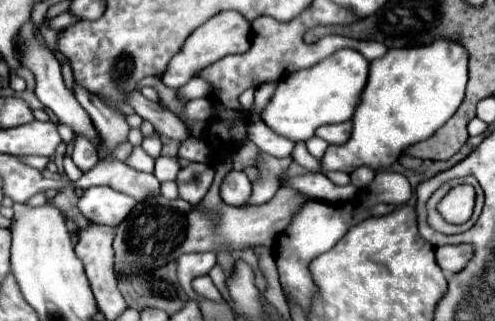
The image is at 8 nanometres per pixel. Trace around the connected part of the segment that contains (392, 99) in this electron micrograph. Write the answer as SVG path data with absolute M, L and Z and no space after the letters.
M431 43L431 47L387 51L383 59L371 63L367 85L353 115L351 139L343 145L329 145L321 159L323 173L353 173L363 165L373 171L389 169L407 147L429 139L453 117L463 103L465 85L467 51L457 43Z

